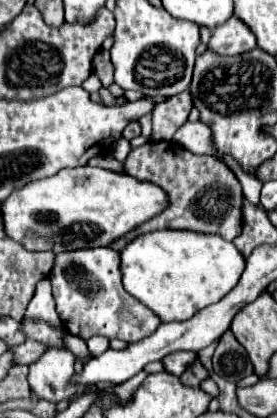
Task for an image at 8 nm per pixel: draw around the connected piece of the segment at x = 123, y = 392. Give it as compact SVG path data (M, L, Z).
M139 371L139 373L137 373L135 377L131 377L129 381L121 383L121 385L111 387L111 391L115 391L115 393L117 393L117 397L119 397L121 401L125 401L125 399L129 399L129 397L133 395L133 391L137 389L137 385L145 381L145 377L147 377L147 371Z

